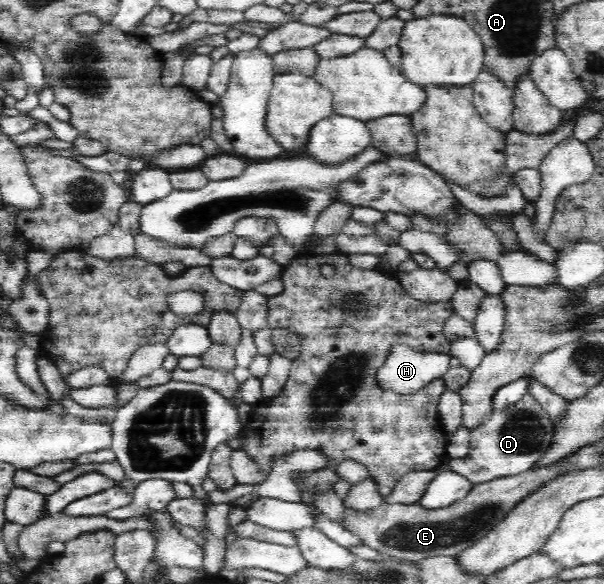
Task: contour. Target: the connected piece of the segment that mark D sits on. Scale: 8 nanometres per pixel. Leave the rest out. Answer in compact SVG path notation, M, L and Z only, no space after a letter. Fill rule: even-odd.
M531 394L524 395L521 401L505 407L505 409L491 409L491 413L472 429L470 433L469 454L462 459L449 459L449 470L459 473L471 484L483 484L495 479L513 476L531 470L549 449L553 439L555 423L547 416L545 408Z

